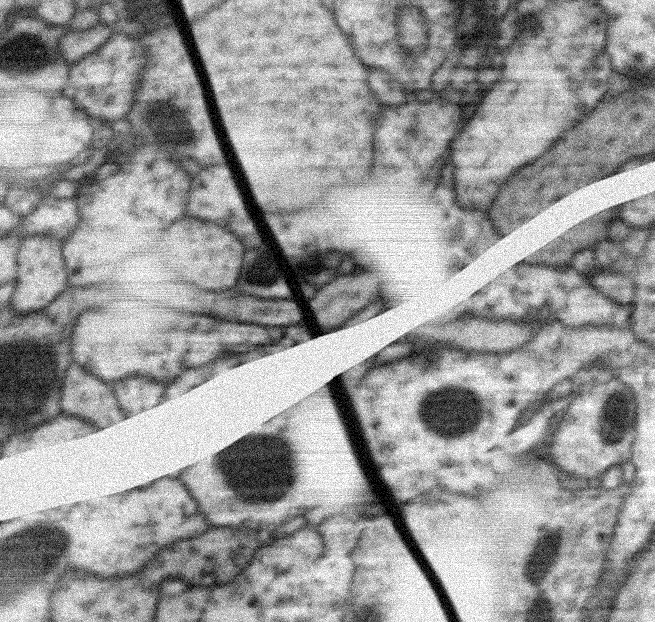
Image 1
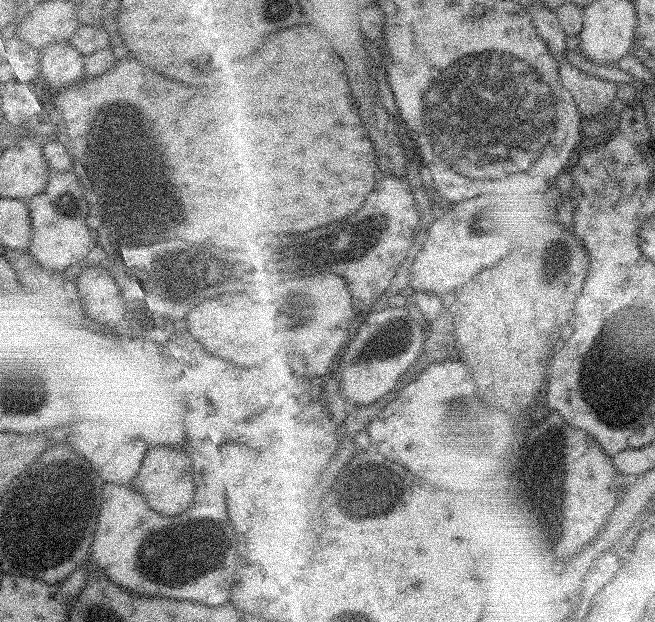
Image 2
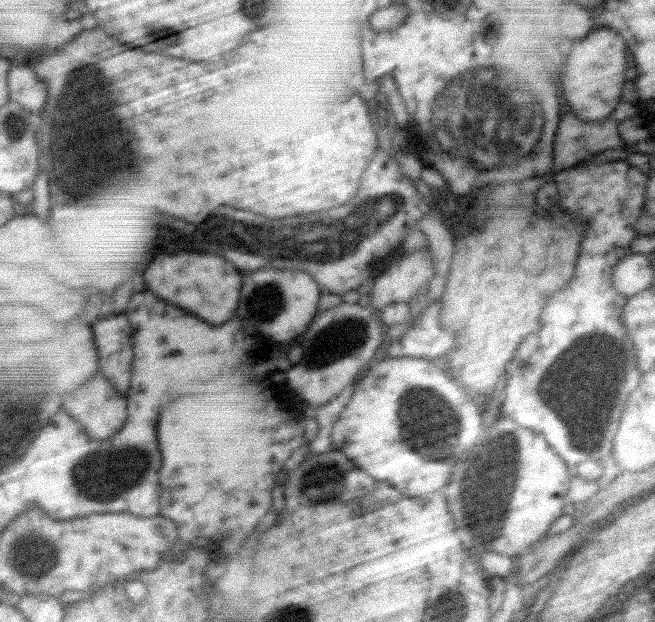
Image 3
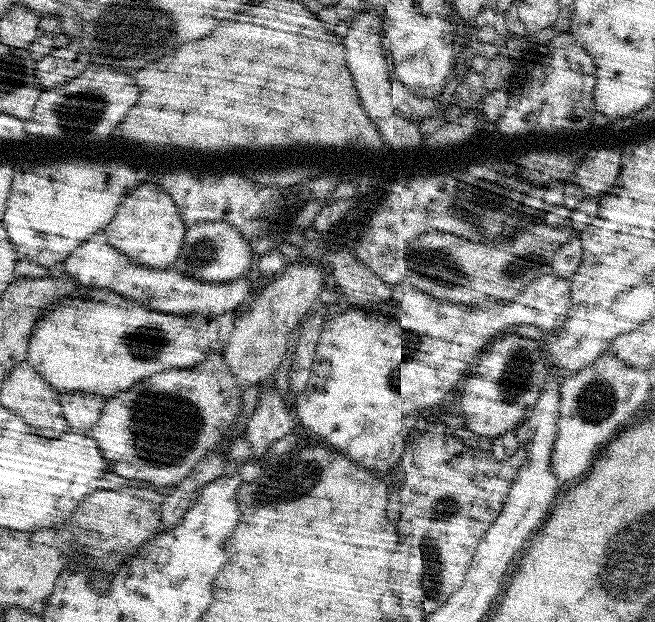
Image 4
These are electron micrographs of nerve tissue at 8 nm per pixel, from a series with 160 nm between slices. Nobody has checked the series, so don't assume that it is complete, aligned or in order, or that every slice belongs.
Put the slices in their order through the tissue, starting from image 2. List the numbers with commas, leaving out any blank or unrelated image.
2, 3, 1, 4

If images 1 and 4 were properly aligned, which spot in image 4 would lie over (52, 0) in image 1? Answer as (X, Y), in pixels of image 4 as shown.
(20, 13)

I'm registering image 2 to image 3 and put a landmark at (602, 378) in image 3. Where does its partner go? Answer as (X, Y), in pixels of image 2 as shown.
(637, 359)

